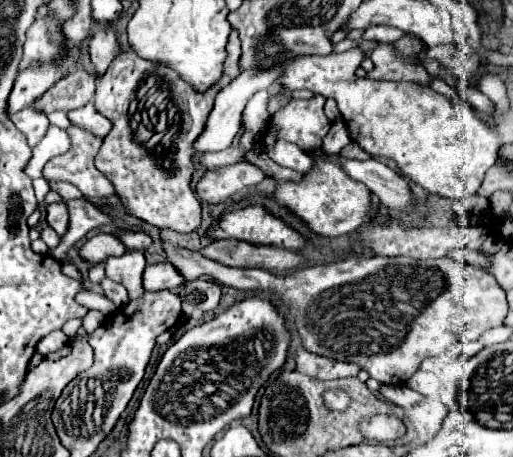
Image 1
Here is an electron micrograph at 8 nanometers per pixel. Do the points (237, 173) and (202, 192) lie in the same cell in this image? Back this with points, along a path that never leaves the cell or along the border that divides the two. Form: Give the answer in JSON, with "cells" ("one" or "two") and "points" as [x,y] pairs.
{"cells":"one","points":[[218,185],[203,195]]}

